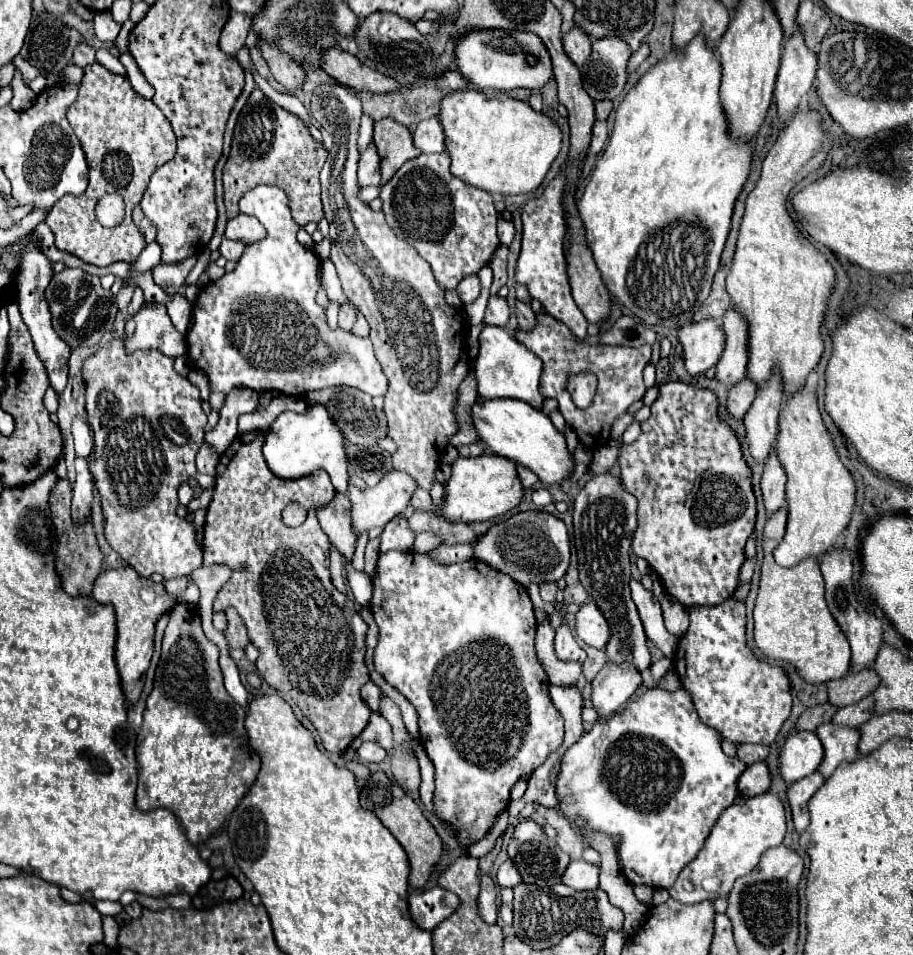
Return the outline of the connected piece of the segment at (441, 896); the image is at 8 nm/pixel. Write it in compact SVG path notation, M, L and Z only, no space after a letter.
M432 888L408 896L408 910L412 922L422 930L432 930L458 908L458 898L442 888Z

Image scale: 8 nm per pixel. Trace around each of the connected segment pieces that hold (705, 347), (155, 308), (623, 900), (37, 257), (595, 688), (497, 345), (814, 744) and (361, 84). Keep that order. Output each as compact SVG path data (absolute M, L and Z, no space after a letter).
M702 320L700 324L686 324L678 330L678 342L682 344L682 358L690 376L704 374L718 354L722 354L722 328L716 320Z
M152 304L134 314L124 330L126 354L138 350L158 350L168 358L186 354L186 338L172 326L166 306Z
M594 834L590 840L592 840L592 846L602 856L600 888L608 894L608 900L626 914L626 920L624 920L626 934L634 934L634 930L640 928L642 920L646 920L648 908L636 900L632 892L632 884L624 878L622 868L618 866L618 856L614 854L616 840L604 838L602 834Z
M24 238L22 242L14 244L12 248L14 248L14 252L20 254L20 268L14 274L14 284L16 284L16 300L18 300L18 306L20 306L20 312L22 312L22 320L26 322L26 326L32 334L32 342L36 346L38 358L42 358L42 364L48 372L50 386L54 386L54 390L58 394L62 394L64 388L66 388L66 380L68 380L70 350L68 350L66 342L60 342L60 338L54 334L52 322L50 322L50 310L48 310L46 300L44 300L44 290L52 280L52 264L30 238Z
M606 662L592 682L592 704L598 716L612 716L624 702L630 700L634 690L642 684L642 676L634 666L618 666Z
M484 326L480 332L480 350L472 362L472 372L476 378L476 388L480 398L516 398L542 408L542 394L538 392L538 380L542 372L542 360L526 350L522 344L514 342L514 336L498 326Z
M796 732L780 748L778 774L786 784L794 784L818 770L823 758L823 746L814 732Z
M330 48L324 52L322 68L340 84L352 86L356 90L378 94L378 92L394 92L400 88L392 78L378 74L376 70L370 70L368 66L362 66L358 58L342 52L340 48Z

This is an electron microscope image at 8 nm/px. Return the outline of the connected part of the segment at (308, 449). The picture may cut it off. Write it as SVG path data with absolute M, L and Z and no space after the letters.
M310 406L306 412L282 412L266 432L262 454L270 472L280 480L298 480L314 474L316 470L326 470L336 492L344 494L348 488L348 462L344 454L342 432L336 430L334 422L326 414L324 406Z

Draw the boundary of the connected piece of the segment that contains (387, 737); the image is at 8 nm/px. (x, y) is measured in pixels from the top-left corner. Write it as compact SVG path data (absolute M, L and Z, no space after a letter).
M372 712L368 726L366 726L364 732L360 734L360 740L362 740L362 742L374 740L374 742L378 742L386 752L392 752L392 750L394 750L392 728L390 728L390 724L384 720L384 716L378 714L378 712Z

